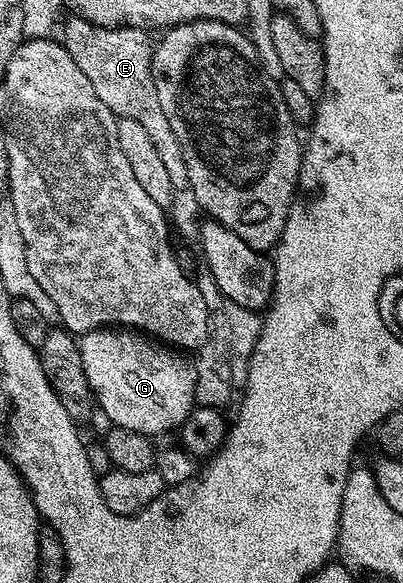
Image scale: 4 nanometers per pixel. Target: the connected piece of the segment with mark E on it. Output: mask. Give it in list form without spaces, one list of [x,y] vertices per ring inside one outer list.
[[[70,16],[62,30],[60,41],[65,46],[68,56],[76,60],[80,72],[88,76],[96,96],[108,104],[108,108],[118,118],[131,118],[139,122],[148,132],[152,144],[160,156],[160,164],[168,172],[168,184],[172,184],[172,200],[168,207],[168,218],[173,229],[182,238],[197,239],[200,225],[200,207],[196,192],[192,192],[188,180],[188,164],[184,164],[184,152],[180,152],[180,140],[172,133],[172,124],[156,100],[156,84],[152,80],[151,35],[134,26],[97,26],[88,20]]]

